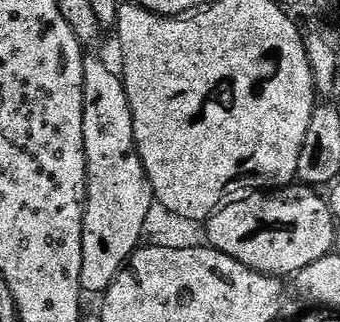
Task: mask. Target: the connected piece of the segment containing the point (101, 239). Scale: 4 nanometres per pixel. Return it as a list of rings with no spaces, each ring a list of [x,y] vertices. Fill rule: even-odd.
[[[91,52],[85,54],[85,63],[83,64],[83,148],[85,149],[85,159],[87,160],[87,184],[85,185],[85,215],[83,216],[83,272],[81,273],[81,288],[86,295],[104,295],[110,284],[117,279],[119,272],[125,268],[129,257],[142,245],[144,221],[147,218],[147,212],[150,212],[155,203],[149,177],[143,168],[143,160],[139,156],[137,145],[135,144],[135,128],[133,127],[133,117],[131,116],[131,104],[127,100],[127,92],[125,91],[125,79],[114,67],[113,70],[99,55],[91,54]]]

